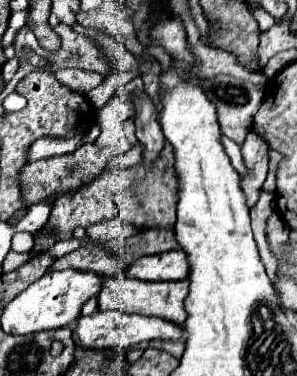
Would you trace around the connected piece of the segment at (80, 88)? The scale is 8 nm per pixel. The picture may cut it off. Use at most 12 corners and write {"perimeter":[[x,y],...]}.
{"perimeter":[[60,69],[60,83],[78,93],[88,93],[104,79],[100,73]]}

